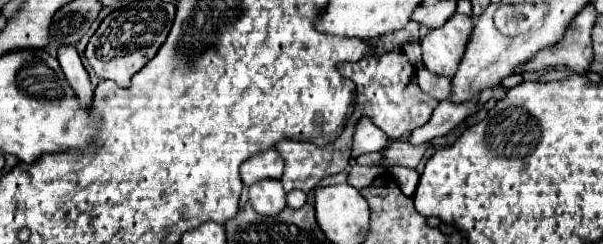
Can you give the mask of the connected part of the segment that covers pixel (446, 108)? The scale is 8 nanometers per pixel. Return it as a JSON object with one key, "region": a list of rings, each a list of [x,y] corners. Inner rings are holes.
{"region":[[[474,98],[468,104],[448,104],[448,100],[442,100],[438,104],[438,108],[432,112],[432,118],[428,120],[428,124],[424,124],[422,128],[416,128],[408,142],[410,144],[424,144],[436,136],[444,136],[448,134],[458,122],[462,122],[474,108],[476,108],[478,98]]]}

